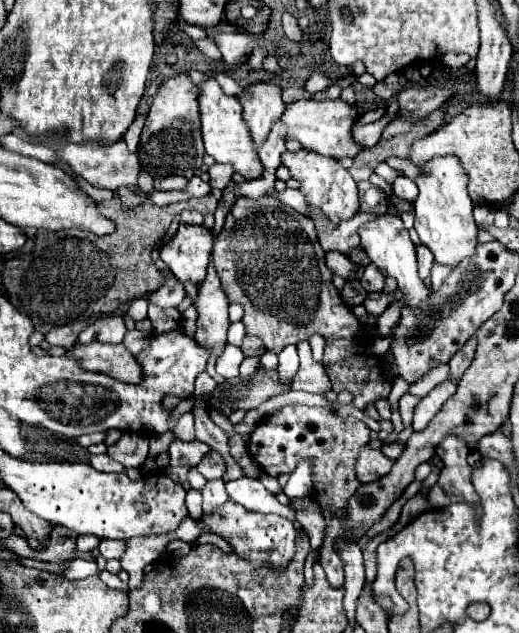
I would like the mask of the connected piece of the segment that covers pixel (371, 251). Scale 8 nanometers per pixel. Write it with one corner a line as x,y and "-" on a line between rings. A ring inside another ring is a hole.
379,215
373,221
359,227
361,247
371,259
371,263
381,269
385,275
391,275
397,279
399,289
405,293
405,303
411,307
417,307
421,301
427,299
429,289
417,275
417,259
415,259
415,245
409,239
409,231
403,227
403,221
399,215

